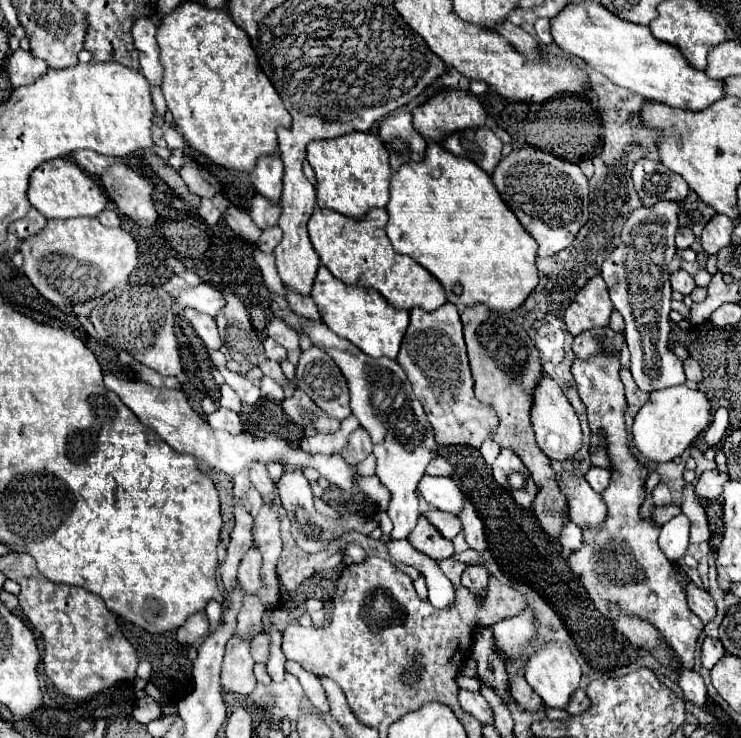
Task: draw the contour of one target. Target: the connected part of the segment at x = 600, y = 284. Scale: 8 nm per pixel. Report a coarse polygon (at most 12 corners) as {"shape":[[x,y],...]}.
{"shape":[[595,275],[565,309],[571,335],[605,327],[613,311],[607,285]]}

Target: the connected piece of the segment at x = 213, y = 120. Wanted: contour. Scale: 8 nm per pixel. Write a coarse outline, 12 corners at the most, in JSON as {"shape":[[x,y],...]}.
{"shape":[[229,13],[163,17],[181,135],[253,171],[291,115]]}

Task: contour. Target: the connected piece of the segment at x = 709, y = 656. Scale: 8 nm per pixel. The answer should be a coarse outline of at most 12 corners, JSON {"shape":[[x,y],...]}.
{"shape":[[705,637],[703,667],[711,669],[723,655],[721,641]]}

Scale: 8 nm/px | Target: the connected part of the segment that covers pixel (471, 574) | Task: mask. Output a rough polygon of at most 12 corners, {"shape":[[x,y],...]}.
{"shape":[[467,565],[463,587],[477,599],[487,591],[489,573],[483,565]]}

